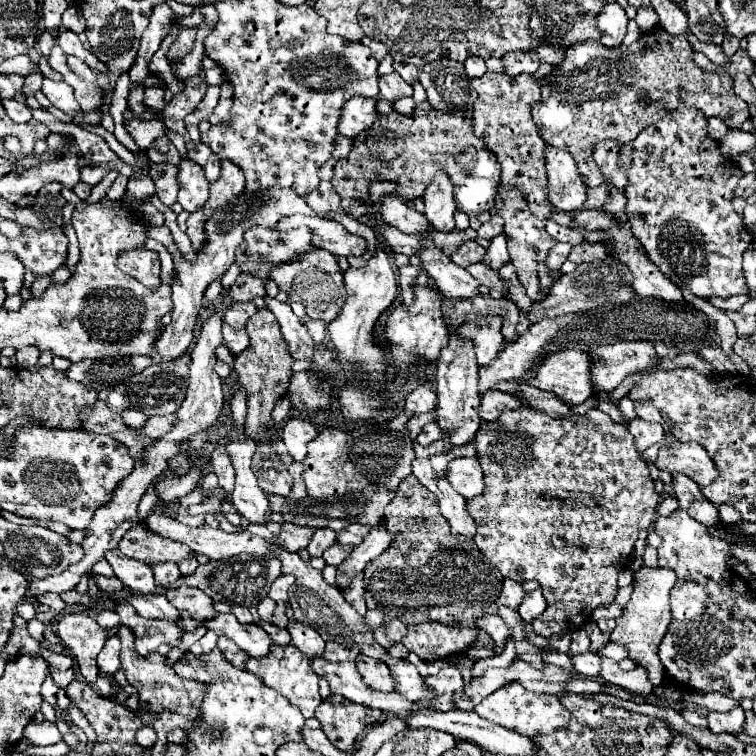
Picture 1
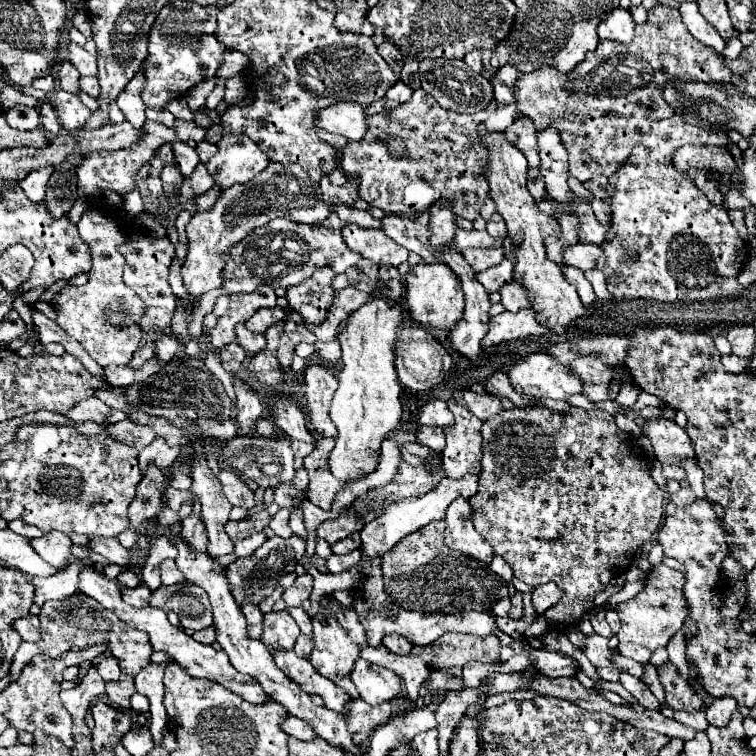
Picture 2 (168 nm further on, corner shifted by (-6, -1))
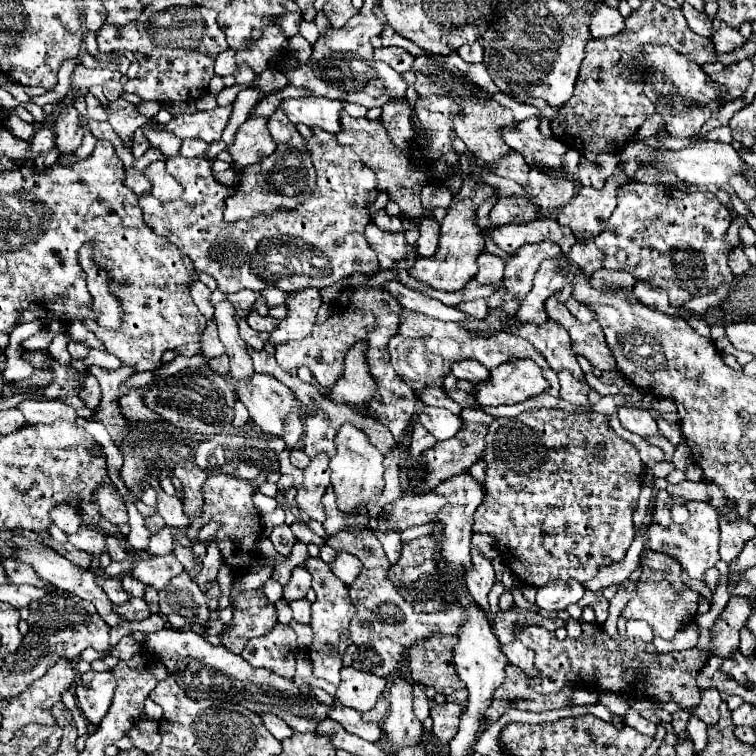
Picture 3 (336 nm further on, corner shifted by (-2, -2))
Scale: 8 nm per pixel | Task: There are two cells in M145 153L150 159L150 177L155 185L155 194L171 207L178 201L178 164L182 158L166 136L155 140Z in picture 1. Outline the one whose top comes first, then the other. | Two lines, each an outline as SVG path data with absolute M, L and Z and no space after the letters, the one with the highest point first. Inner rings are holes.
M159 137L158 140L148 147L145 151L146 156L149 157L150 162L156 164L170 163L178 166L180 160L179 152L175 148L175 145L171 143L168 137Z
M150 162L150 177L155 185L155 194L167 207L178 201L179 168L176 165Z

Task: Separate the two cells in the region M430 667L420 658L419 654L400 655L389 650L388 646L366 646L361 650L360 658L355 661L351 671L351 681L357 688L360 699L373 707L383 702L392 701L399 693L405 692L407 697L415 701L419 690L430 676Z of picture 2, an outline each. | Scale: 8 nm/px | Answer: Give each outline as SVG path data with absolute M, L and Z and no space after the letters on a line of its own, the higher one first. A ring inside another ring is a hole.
M384 644L375 647L366 646L361 650L360 658L394 672L401 679L403 690L412 701L418 699L420 688L430 676L431 669L419 654L400 655L389 650Z
M363 658L355 661L350 678L360 699L373 707L392 701L399 693L404 692L403 683L394 672Z

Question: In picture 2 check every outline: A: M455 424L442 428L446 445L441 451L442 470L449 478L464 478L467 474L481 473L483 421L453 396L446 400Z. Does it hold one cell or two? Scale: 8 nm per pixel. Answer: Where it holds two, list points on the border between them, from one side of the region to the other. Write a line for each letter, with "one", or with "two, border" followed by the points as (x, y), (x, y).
A: one

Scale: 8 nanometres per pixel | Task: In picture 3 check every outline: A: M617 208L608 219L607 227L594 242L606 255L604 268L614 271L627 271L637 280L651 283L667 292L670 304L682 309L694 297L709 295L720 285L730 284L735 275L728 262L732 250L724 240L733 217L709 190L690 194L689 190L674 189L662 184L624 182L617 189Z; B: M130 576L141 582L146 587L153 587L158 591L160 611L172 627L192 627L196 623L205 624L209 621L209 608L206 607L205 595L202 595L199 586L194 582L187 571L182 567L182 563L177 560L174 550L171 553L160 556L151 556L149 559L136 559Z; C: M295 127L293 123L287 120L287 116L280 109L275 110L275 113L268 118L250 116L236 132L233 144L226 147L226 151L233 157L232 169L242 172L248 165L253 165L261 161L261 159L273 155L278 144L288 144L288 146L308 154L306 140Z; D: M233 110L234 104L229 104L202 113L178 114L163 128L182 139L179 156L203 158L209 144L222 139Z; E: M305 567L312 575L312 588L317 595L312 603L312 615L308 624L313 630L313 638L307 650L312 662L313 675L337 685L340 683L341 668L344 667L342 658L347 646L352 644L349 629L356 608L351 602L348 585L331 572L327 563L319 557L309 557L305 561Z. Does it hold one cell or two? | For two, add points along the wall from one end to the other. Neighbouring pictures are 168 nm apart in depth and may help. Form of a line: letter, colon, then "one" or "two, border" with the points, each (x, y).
A: one
B: two, border (183, 570), (176, 574), (158, 592)
C: two, border (268, 118), (267, 128), (277, 144)
D: two, border (182, 140), (197, 137), (202, 138), (208, 144)
E: one

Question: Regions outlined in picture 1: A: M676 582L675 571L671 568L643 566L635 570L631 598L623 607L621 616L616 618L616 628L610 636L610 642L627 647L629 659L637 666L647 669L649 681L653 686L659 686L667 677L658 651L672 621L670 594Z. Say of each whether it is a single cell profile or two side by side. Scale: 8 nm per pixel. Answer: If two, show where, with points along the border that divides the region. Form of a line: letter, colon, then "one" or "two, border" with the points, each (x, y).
A: one

